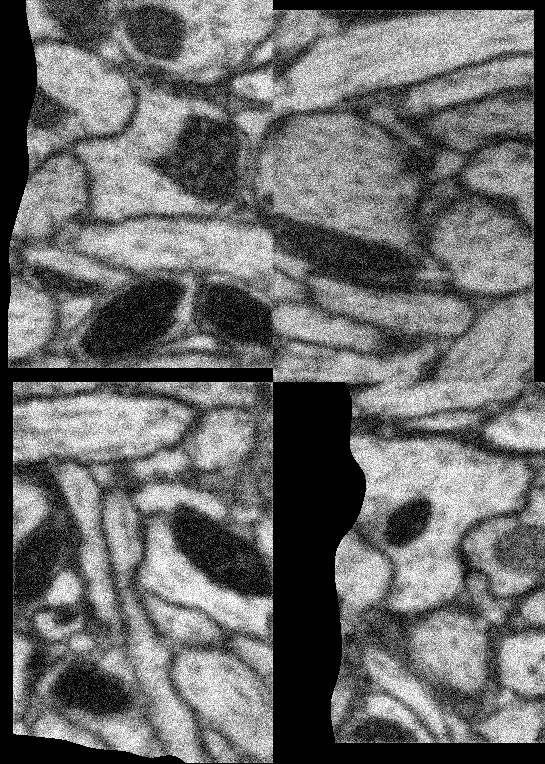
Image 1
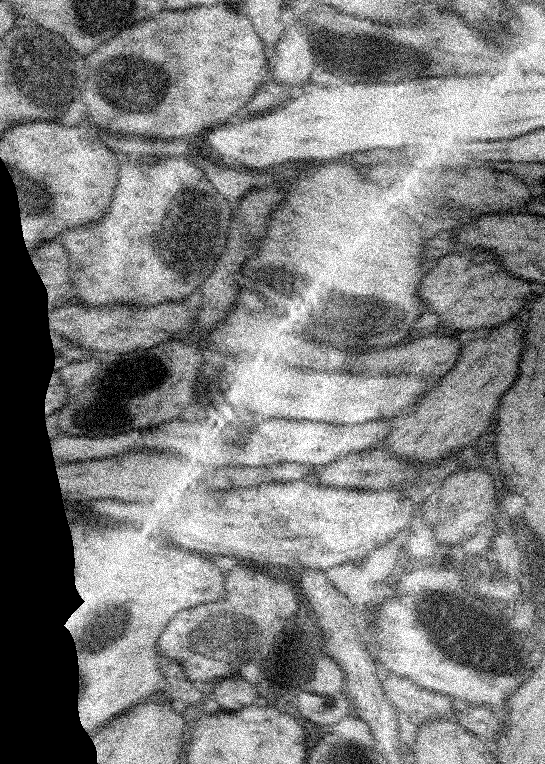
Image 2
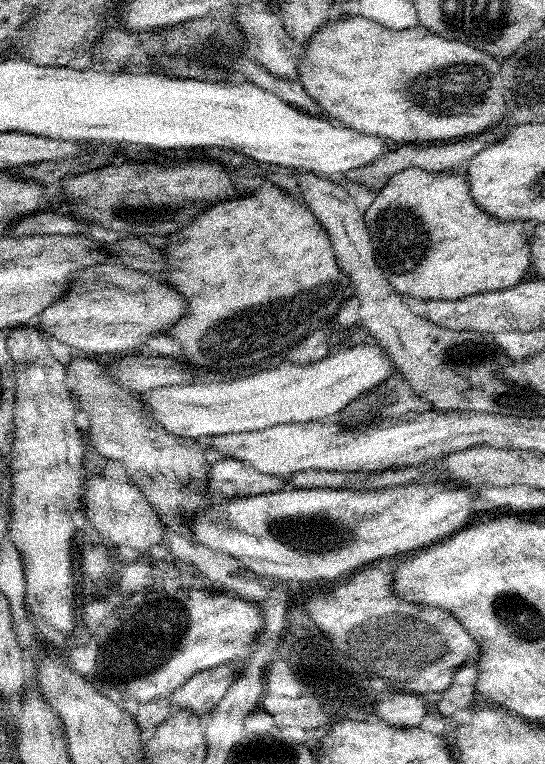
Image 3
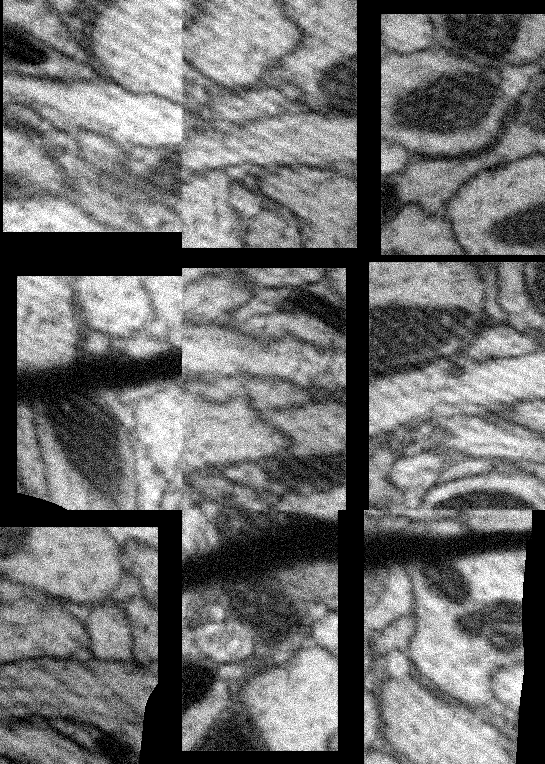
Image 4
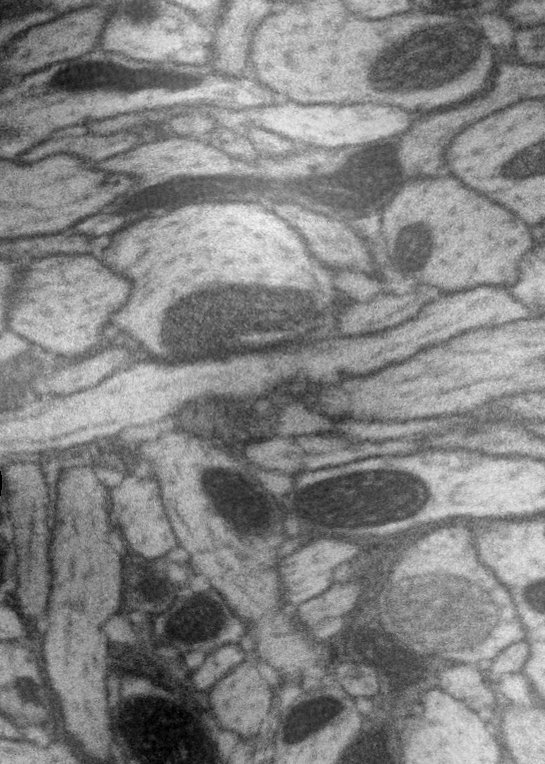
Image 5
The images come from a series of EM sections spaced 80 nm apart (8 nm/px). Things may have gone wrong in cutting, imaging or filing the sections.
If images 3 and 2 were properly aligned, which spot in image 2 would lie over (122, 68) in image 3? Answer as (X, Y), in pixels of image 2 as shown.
(451, 71)

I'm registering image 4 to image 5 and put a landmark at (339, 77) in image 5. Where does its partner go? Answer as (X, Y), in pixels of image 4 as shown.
(166, 66)

